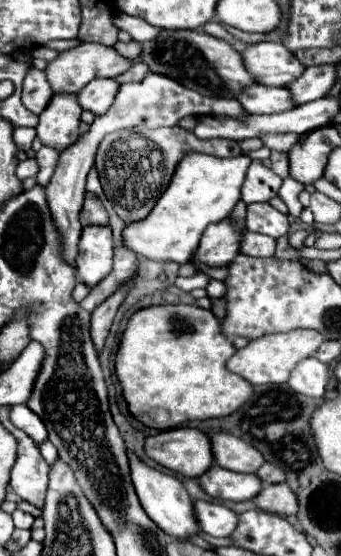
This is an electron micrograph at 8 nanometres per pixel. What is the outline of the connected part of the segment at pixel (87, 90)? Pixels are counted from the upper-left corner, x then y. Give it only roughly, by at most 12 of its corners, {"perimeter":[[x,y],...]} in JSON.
{"perimeter":[[94,79],[80,93],[84,111],[102,115],[110,109],[118,83]]}

